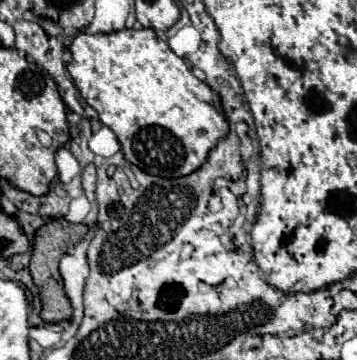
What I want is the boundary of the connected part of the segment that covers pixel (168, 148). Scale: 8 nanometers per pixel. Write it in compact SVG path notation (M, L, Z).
M122 29L110 35L86 35L78 33L70 43L72 63L68 73L74 85L80 89L86 103L98 113L100 121L110 127L120 141L124 159L164 179L184 177L194 173L208 161L208 153L228 135L228 121L214 105L216 93L200 79L194 77L182 57L178 57L166 43L156 37L152 29Z

